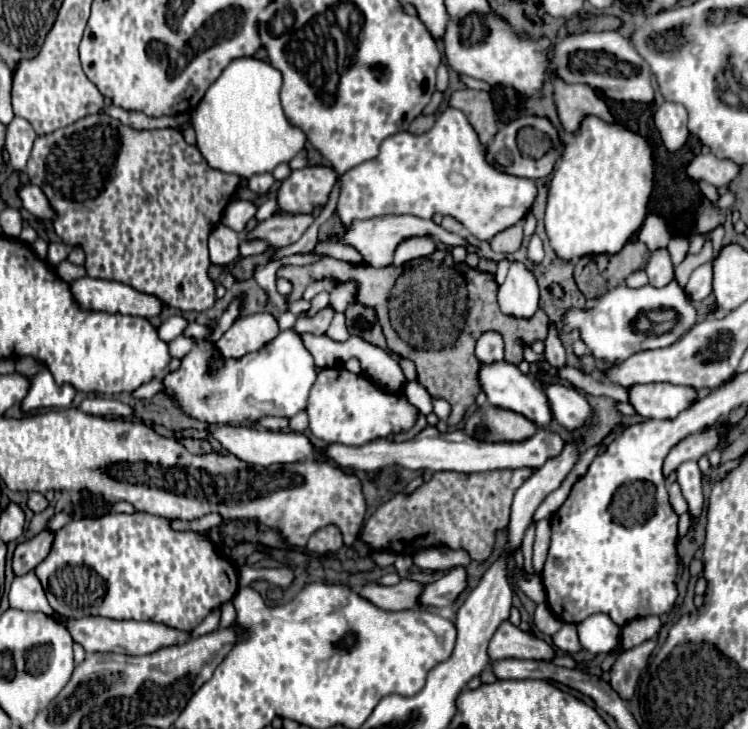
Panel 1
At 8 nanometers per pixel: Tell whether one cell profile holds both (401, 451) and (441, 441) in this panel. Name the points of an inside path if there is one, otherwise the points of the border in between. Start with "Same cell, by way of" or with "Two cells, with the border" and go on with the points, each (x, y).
Same cell, by way of (421, 452)

